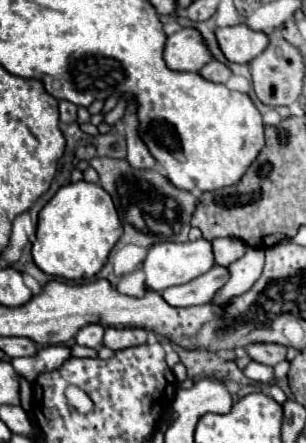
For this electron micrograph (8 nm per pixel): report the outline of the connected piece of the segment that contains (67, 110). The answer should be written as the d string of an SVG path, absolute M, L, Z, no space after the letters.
M59 101L59 117L63 123L73 123L77 119L77 107L69 101Z

